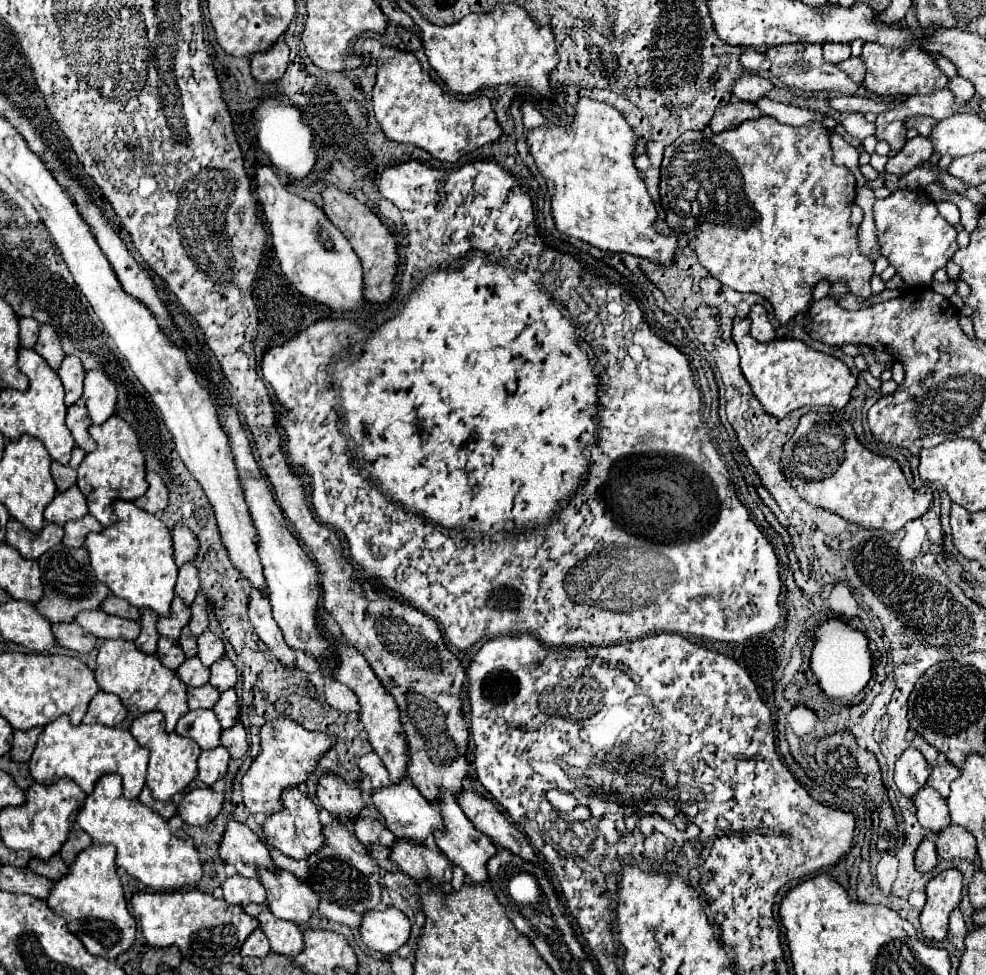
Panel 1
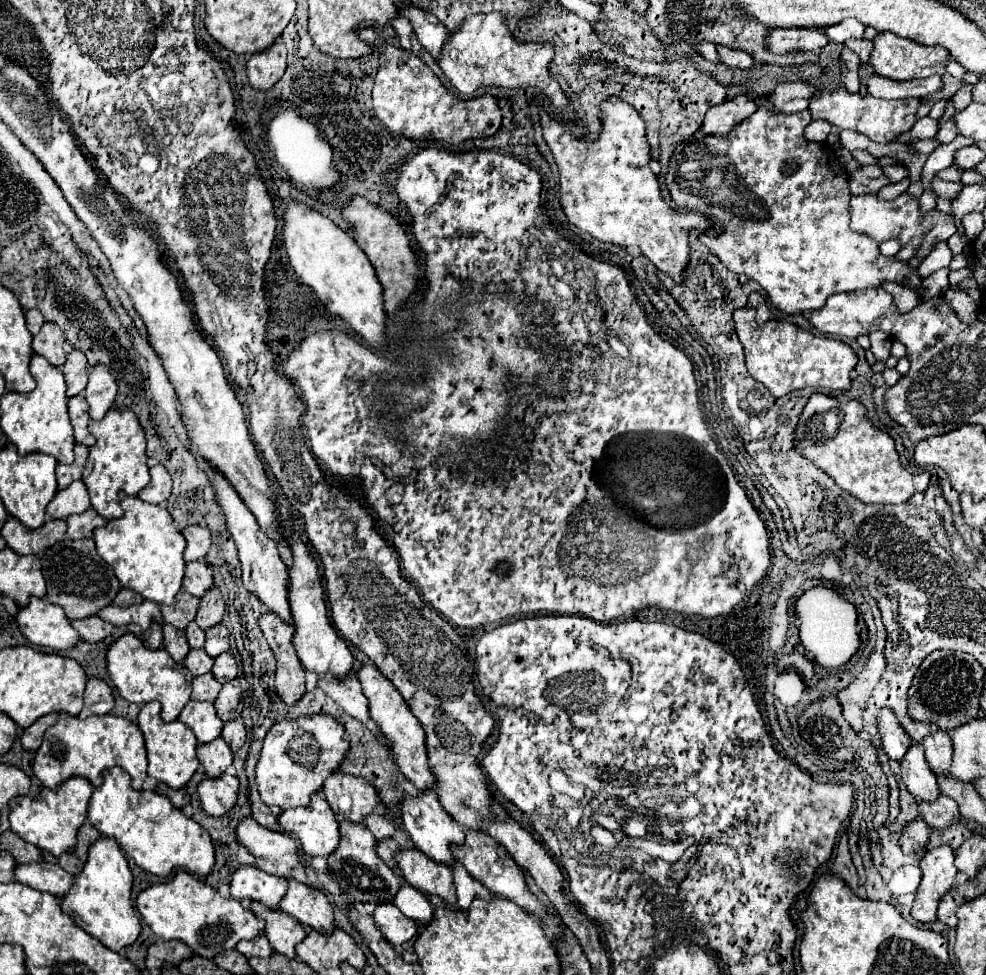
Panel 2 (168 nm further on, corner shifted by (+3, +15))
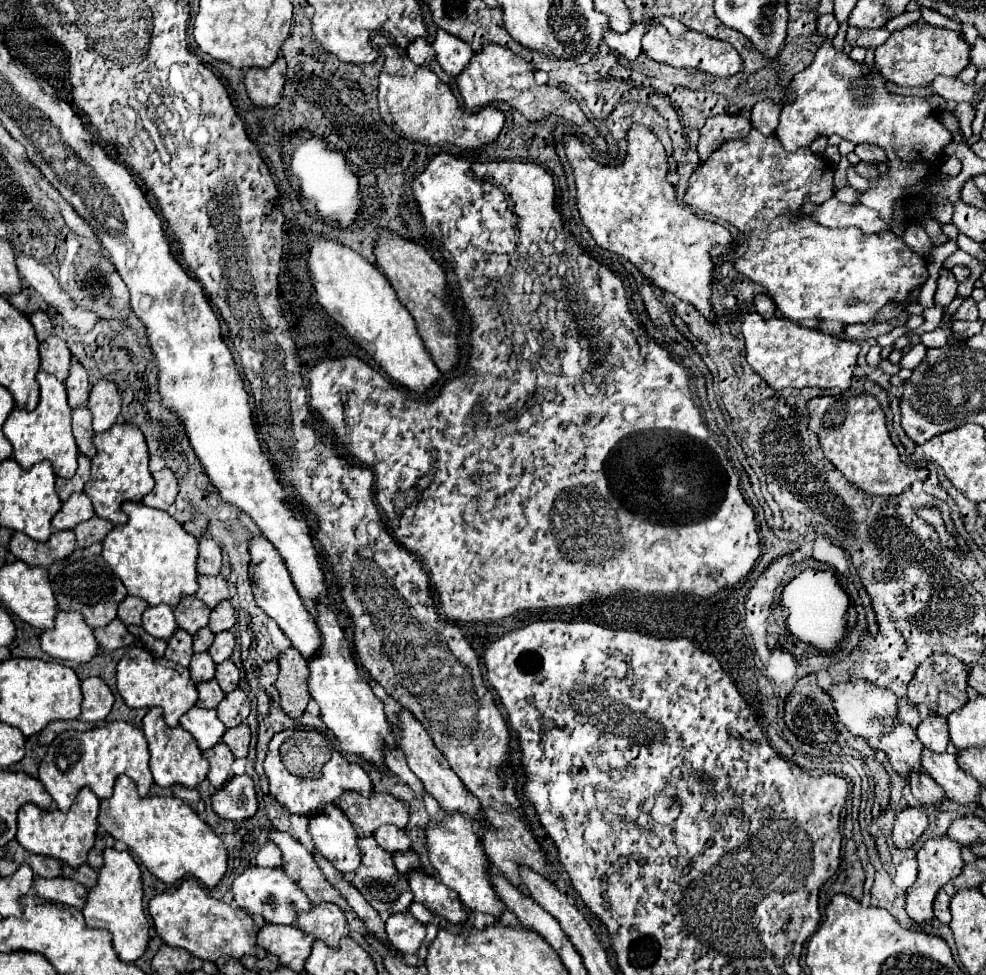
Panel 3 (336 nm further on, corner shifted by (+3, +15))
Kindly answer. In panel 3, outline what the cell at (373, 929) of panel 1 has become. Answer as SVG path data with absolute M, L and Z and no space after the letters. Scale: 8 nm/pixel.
M406 912L406 914L390 916L386 920L386 934L388 934L388 940L402 954L416 954L416 950L420 948L426 936L426 926Z

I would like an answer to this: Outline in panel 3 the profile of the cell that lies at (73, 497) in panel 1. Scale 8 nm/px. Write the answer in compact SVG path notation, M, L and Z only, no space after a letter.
M76 492L56 512L56 516L52 518L52 526L56 530L72 530L76 524L80 524L92 516L94 516L94 508L92 508L90 498L84 492L80 492L80 494Z

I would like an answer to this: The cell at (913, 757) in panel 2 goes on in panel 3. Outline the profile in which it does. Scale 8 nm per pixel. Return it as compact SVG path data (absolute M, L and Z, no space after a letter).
M896 724L896 728L890 734L884 734L878 740L876 748L886 752L886 756L892 762L892 768L902 778L908 778L912 772L924 774L924 768L920 764L924 746L920 744L916 732L908 724Z

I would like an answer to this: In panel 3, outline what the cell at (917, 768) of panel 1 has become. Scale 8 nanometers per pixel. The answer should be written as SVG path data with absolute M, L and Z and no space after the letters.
M850 680L850 682L842 682L838 686L832 686L828 690L828 694L834 698L834 708L838 712L840 722L854 736L862 736L866 740L880 738L882 734L892 732L894 724L898 722L898 716L896 716L896 700L898 698L890 690L878 688L878 686L868 684L864 680Z

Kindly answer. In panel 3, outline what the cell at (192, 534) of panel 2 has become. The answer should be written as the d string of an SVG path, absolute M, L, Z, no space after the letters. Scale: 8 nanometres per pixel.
M200 538L198 542L198 574L218 574L222 564L220 546L212 538Z

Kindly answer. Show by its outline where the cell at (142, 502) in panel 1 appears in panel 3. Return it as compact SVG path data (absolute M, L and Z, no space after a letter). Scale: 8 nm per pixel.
M162 468L162 470L154 472L152 476L156 480L156 486L154 486L152 492L148 492L142 498L142 504L152 506L152 508L158 508L158 510L168 510L168 506L174 504L176 494L178 494L176 476L168 468Z

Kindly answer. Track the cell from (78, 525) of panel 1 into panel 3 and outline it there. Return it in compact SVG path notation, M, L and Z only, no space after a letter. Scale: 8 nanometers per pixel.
M92 516L90 520L86 520L84 524L78 524L74 528L74 534L76 534L76 544L80 548L84 546L90 546L90 544L96 544L96 542L102 542L102 538L114 528L112 522L104 520L104 518L98 518L98 516Z

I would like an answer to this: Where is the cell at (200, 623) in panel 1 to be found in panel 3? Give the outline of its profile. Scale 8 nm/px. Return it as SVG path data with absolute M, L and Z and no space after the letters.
M224 600L224 604L218 604L216 608L212 608L210 620L208 620L208 628L214 634L230 630L234 624L236 624L236 614L234 614L234 608L232 608L230 600Z

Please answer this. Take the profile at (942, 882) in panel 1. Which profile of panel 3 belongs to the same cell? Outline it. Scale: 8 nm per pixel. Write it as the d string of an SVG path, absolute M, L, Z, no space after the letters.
M948 836L942 838L932 838L926 840L924 846L918 850L918 880L912 888L908 888L908 896L906 896L906 912L914 922L926 922L930 918L934 918L932 914L932 902L938 894L938 890L950 882L952 878L956 878L962 872L962 858L960 858L960 844L956 844L954 840L950 840Z

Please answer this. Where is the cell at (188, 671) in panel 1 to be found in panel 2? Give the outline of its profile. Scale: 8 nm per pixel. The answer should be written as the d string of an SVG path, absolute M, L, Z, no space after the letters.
M194 648L194 650L190 650L190 654L188 654L186 660L184 660L184 666L190 670L192 676L208 674L208 672L212 670L212 664L214 664L214 660L212 660L202 648Z

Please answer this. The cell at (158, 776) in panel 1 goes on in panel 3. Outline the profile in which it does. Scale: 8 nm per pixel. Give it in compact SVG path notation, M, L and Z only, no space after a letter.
M152 708L144 716L142 722L144 722L142 730L144 730L144 736L148 740L148 748L150 748L150 770L152 770L154 782L162 788L174 786L174 784L182 784L186 788L198 786L206 778L208 760L202 756L202 750L198 748L192 734L180 726L168 728L164 724L164 716L162 716L160 708Z

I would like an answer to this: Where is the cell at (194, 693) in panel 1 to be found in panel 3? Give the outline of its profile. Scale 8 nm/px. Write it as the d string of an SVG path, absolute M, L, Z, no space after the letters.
M214 678L210 682L198 684L196 688L198 688L198 702L196 704L202 708L216 708L220 704L220 700L224 698L224 692Z

